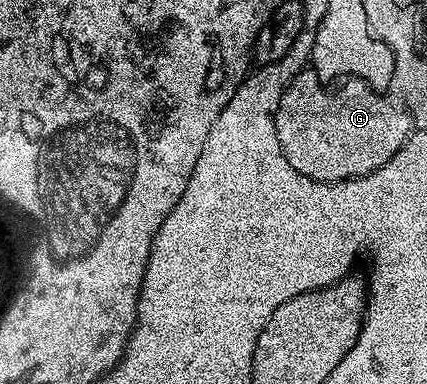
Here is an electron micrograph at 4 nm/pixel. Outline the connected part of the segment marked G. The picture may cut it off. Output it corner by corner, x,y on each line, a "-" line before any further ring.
293,70
293,78
285,78
285,86
281,86
281,94
277,94
277,106
273,106
273,114
269,114
269,118
273,118
273,138
277,138
277,150
281,150
285,166
289,166
297,178
313,182
313,186
353,180
375,170
377,166
397,156
411,136
407,110
393,90
367,84
347,74
325,78
323,74

